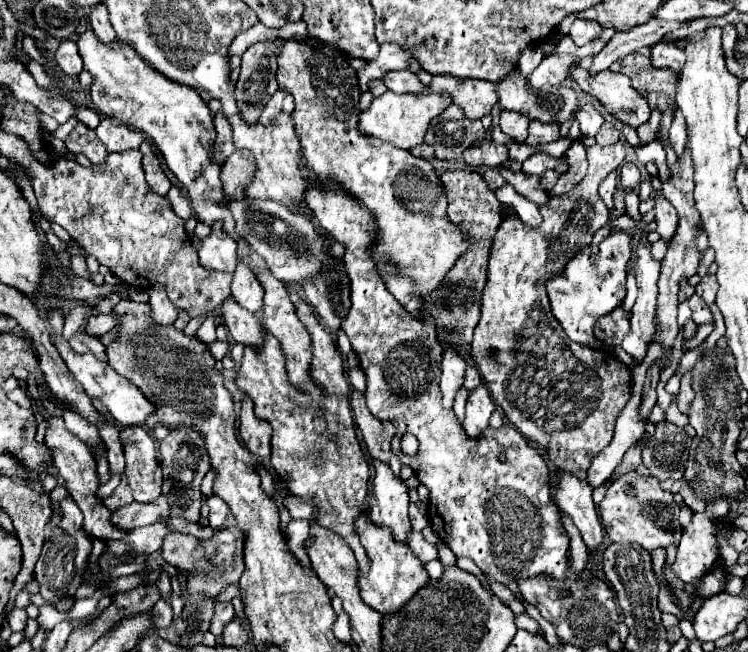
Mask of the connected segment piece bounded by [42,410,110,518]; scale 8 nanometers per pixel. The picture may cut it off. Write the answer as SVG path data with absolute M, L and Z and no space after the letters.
M42 410L42 416L50 422L44 442L48 444L48 448L52 452L52 460L56 464L60 476L66 480L66 488L68 488L70 496L74 498L78 508L84 512L84 518L108 518L110 510L96 498L96 490L98 490L100 484L98 484L98 478L96 478L96 460L94 460L92 452L88 450L88 446L80 438L76 438L74 434L70 434L64 428L62 418L54 418L46 410Z

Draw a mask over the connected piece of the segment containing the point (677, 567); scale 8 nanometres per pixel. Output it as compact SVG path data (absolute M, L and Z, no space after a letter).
M670 478L661 480L661 488L670 492L670 490L666 490L666 486L668 486L670 482L676 482L676 484L678 484L678 486L674 486L673 493L679 493L682 498L684 498L686 505L693 512L692 524L690 524L690 526L686 528L686 532L684 532L684 534L686 534L686 536L684 536L686 540L680 540L678 554L676 554L676 562L672 564L672 568L674 568L674 572L678 574L678 578L682 578L684 582L694 582L694 580L702 578L702 576L716 564L716 560L720 558L716 536L714 536L714 532L716 532L716 530L714 530L714 515L720 514L725 516L729 512L729 508L727 508L726 497L722 497L710 503L706 503L704 500L698 500L696 494L692 492L690 484L683 478L680 480L672 480Z

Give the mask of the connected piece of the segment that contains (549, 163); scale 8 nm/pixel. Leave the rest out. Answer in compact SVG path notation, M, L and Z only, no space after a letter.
M538 152L538 154L534 154L532 158L528 158L524 164L522 164L522 170L526 172L526 174L536 174L536 176L540 176L540 174L544 174L546 170L556 170L558 174L566 174L568 172L568 162L564 160L564 158L552 158L552 156L548 156L546 152Z

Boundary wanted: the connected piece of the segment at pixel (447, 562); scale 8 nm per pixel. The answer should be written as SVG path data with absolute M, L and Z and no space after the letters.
M442 540L436 544L436 548L438 548L438 554L440 554L440 562L442 562L444 566L452 566L452 564L456 564L456 556L454 556L454 552L452 552Z

